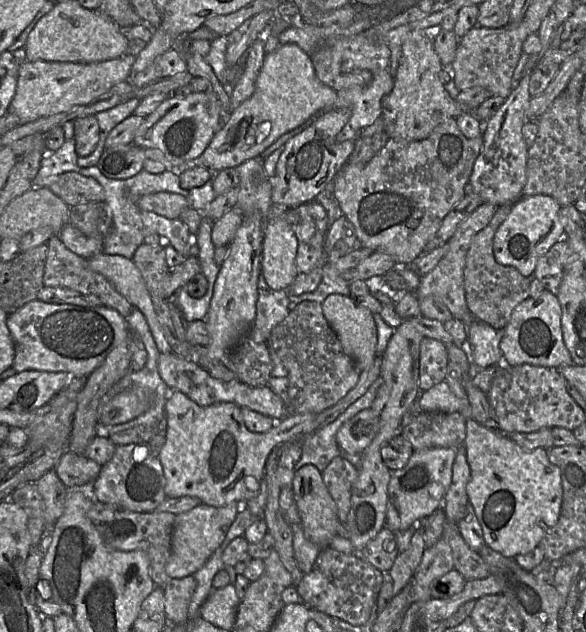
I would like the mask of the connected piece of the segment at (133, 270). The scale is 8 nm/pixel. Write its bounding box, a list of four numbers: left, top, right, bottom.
[88,253,172,353]

